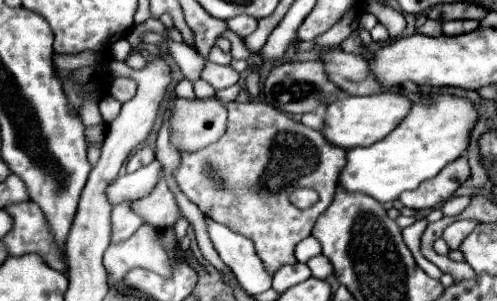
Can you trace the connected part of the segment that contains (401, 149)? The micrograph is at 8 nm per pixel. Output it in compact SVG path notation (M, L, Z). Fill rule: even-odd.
M406 82L404 88L420 92L430 100L430 106L416 104L386 138L366 148L350 148L346 152L346 166L340 172L338 184L346 192L364 192L378 202L394 202L402 192L418 188L424 180L434 178L448 162L462 156L468 146L470 130L478 120L472 102L448 94L424 93L419 87Z

